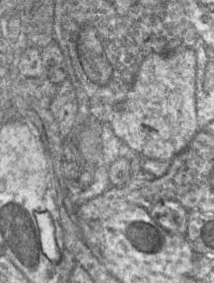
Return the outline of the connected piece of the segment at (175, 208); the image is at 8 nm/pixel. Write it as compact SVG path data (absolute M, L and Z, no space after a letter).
M161 200L154 204L148 212L166 231L186 236L188 210L178 201Z

